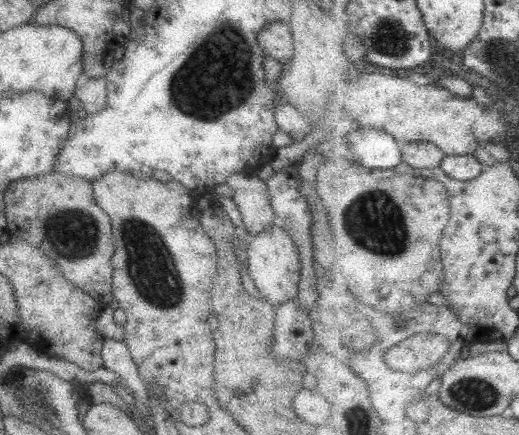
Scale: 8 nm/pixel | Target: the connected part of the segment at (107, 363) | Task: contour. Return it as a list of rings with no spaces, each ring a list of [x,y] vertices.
[[[105,338],[100,350],[102,369],[115,372],[121,382],[128,388],[137,403],[137,411],[145,415],[149,409],[147,389],[139,376],[137,365],[130,357],[123,341]]]

